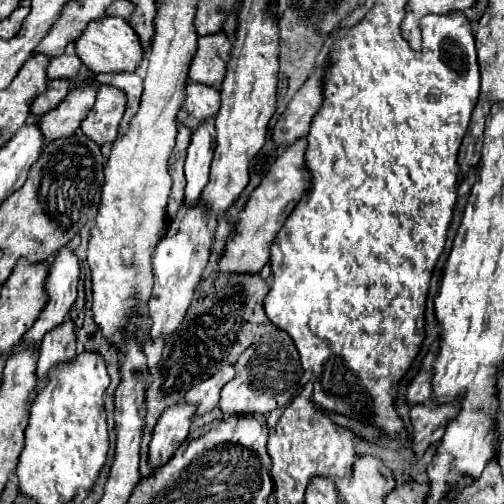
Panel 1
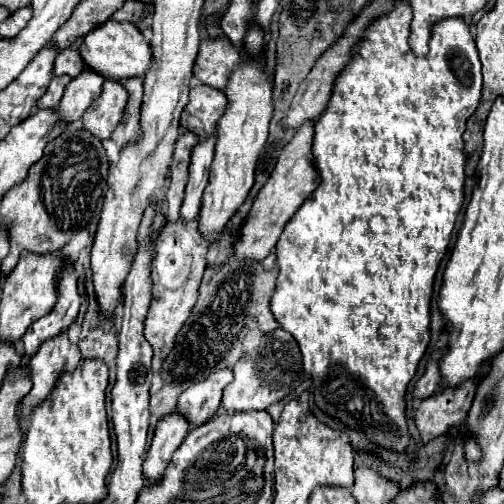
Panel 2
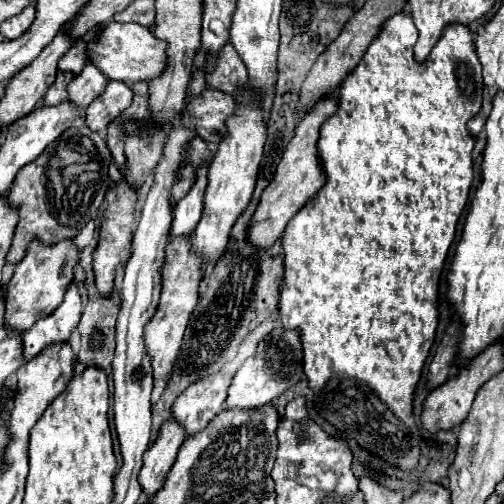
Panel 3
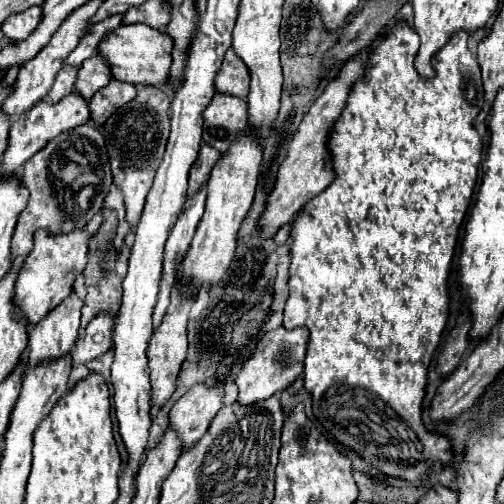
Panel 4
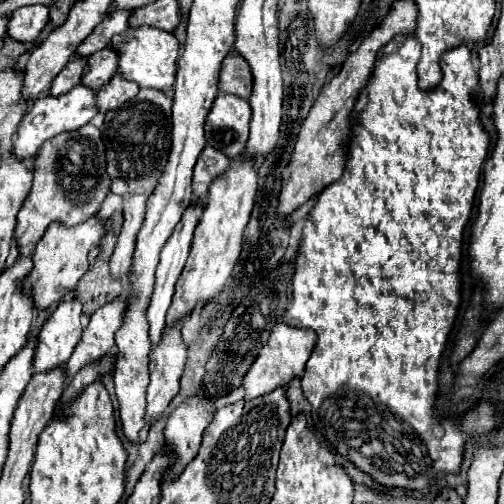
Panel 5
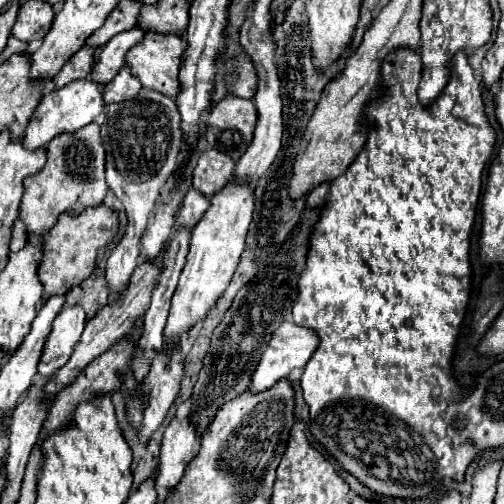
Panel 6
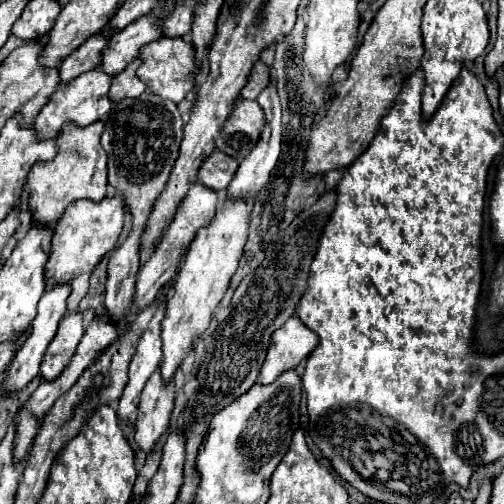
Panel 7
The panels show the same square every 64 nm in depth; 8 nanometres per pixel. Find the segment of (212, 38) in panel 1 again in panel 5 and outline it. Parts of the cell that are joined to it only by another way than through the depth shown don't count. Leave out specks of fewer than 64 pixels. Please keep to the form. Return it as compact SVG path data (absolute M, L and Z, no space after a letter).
M232 52L224 58L218 88L240 98L248 98L252 94L252 72L248 68L248 62L240 54Z

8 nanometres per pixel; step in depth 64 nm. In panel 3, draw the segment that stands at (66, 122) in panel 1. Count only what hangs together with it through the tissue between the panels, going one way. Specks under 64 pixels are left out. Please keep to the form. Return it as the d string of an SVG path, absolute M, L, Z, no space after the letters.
M86 62L80 76L68 84L68 100L72 100L78 108L86 108L100 92L104 92L106 84L108 78L92 62Z

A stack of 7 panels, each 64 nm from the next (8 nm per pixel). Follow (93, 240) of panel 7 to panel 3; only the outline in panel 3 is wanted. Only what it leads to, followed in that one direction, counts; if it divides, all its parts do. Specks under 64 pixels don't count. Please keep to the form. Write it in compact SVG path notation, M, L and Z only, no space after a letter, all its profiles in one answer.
M72 238L56 244L40 244L32 240L24 260L18 264L14 278L6 284L6 324L14 330L28 330L34 322L48 316L62 304L68 286L74 280L74 266L80 260L80 248Z

